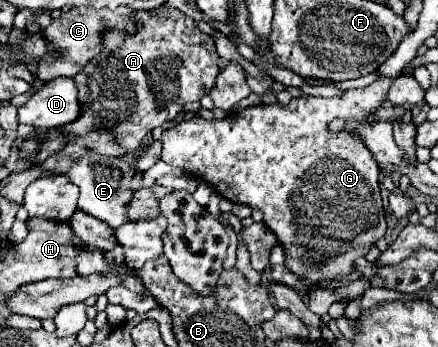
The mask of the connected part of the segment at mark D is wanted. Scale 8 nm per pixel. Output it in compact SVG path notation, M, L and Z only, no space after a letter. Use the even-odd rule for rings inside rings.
M55 78L43 84L39 92L35 92L27 104L19 108L19 124L31 124L35 128L59 128L75 122L81 114L79 98L77 98L77 86L73 78Z

